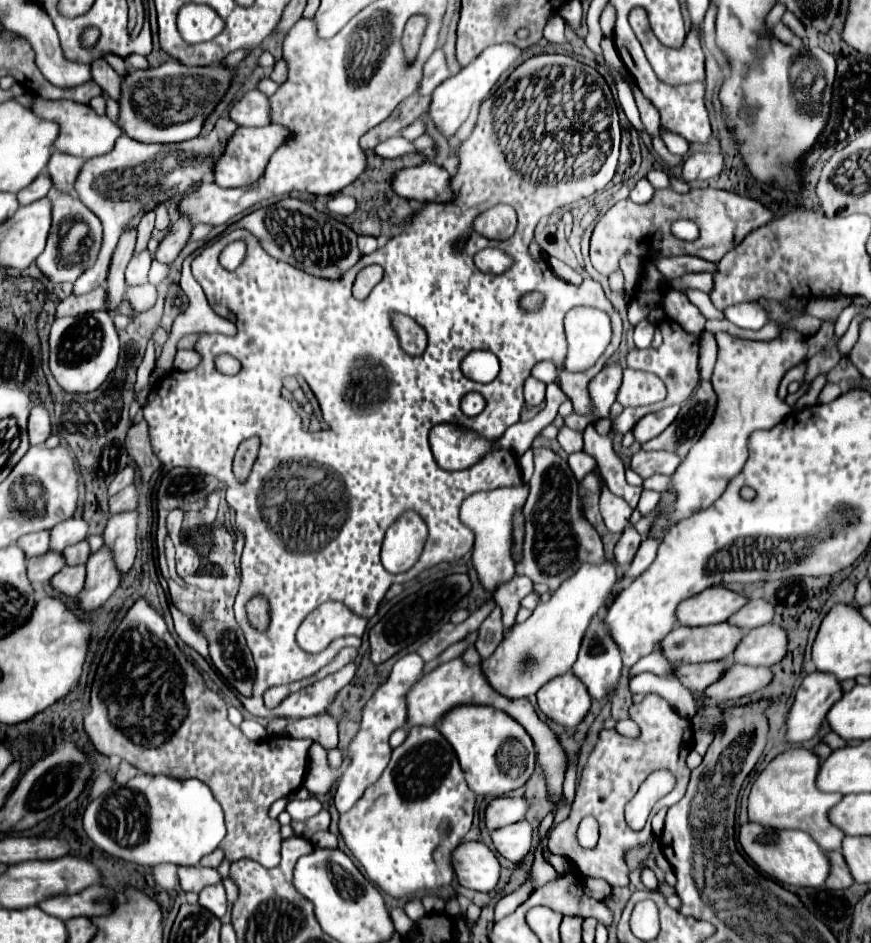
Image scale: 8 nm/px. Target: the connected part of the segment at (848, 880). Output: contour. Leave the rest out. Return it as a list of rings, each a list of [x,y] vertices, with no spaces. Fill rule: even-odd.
[[[831,851],[831,873],[825,883],[827,889],[849,889],[853,885],[853,875],[841,855],[841,851]]]

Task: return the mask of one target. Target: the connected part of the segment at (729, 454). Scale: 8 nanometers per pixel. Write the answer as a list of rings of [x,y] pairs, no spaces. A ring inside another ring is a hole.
[[[719,331],[715,333],[715,339],[719,345],[719,355],[711,383],[719,397],[719,411],[715,411],[707,433],[703,433],[703,437],[691,447],[689,455],[671,475],[669,487],[675,493],[675,501],[669,507],[655,507],[651,513],[643,515],[637,521],[635,527],[641,537],[663,537],[661,529],[657,529],[657,521],[661,517],[671,527],[713,505],[725,493],[731,479],[735,479],[743,471],[749,457],[747,441],[751,433],[757,429],[771,429],[779,425],[791,411],[791,407],[783,399],[779,399],[777,387],[787,369],[791,369],[795,363],[799,365],[801,361],[805,361],[807,343],[801,333],[783,331],[781,337],[773,341],[747,341]]]

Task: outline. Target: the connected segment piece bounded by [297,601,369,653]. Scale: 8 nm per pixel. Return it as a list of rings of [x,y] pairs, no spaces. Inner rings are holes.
[[[327,601],[303,621],[297,631],[297,643],[309,653],[321,653],[337,637],[361,637],[367,629],[367,623],[369,619],[355,615],[343,603]]]

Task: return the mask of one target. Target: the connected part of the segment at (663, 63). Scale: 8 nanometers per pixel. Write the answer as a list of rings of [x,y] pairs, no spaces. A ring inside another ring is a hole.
[[[641,9],[631,11],[631,27],[643,45],[643,51],[657,73],[657,77],[669,85],[681,85],[691,83],[697,79],[705,79],[705,57],[699,45],[697,31],[691,31],[687,35],[685,49],[667,49],[659,41],[655,41],[655,35],[651,33],[651,27],[647,21],[641,21]]]

